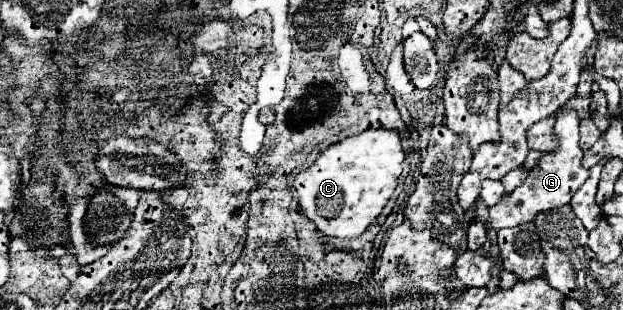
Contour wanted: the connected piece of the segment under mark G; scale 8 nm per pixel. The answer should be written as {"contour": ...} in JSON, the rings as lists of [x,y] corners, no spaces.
{"contour":[[[559,109],[555,127],[553,127],[555,139],[559,141],[557,147],[549,153],[541,153],[537,165],[529,171],[527,179],[509,195],[507,201],[499,201],[497,205],[489,207],[487,225],[495,231],[503,227],[515,227],[521,223],[529,223],[535,219],[537,213],[555,209],[559,205],[565,205],[571,201],[575,191],[583,185],[589,171],[581,165],[581,147],[579,147],[579,117],[571,109]]]}

